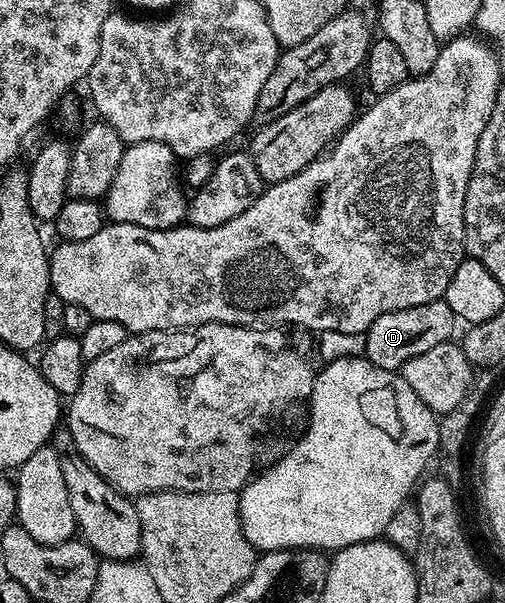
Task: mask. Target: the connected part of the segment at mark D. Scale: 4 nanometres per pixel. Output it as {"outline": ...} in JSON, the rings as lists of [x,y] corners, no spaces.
{"outline":[[[443,298],[432,300],[423,306],[411,306],[407,310],[379,314],[379,318],[375,318],[375,322],[371,322],[369,329],[363,334],[364,359],[388,372],[397,372],[408,359],[424,354],[438,344],[448,341],[453,336],[453,324],[455,317]]]}

